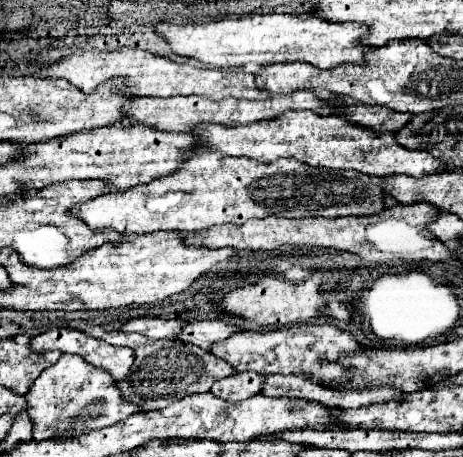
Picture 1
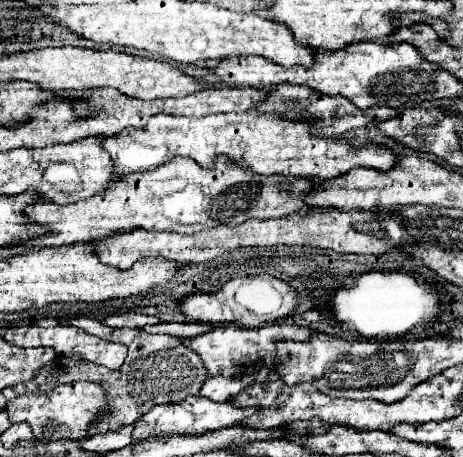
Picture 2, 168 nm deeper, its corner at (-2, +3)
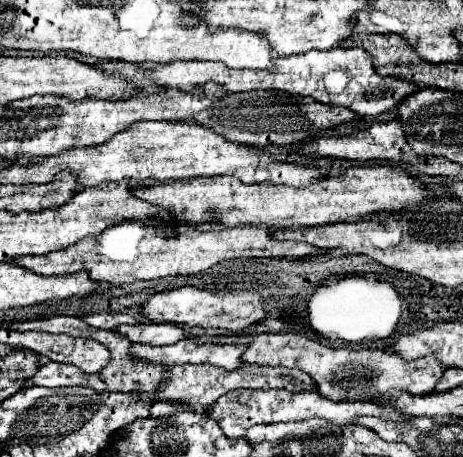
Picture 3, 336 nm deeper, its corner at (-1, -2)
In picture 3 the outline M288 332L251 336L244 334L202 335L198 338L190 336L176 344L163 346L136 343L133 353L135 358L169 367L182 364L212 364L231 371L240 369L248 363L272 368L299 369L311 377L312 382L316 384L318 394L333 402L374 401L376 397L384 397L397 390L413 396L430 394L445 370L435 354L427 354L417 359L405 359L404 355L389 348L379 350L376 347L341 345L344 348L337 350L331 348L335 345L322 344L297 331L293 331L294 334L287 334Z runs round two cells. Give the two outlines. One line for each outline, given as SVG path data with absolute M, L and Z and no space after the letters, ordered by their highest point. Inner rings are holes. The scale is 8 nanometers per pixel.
M293 331L294 334L287 334L288 332L251 336L244 334L202 335L197 339L200 343L209 341L219 344L244 344L247 350L242 358L248 364L302 370L316 384L318 394L333 402L374 401L376 397L384 397L397 390L405 391L413 396L430 394L445 370L435 354L427 354L417 359L405 359L404 355L389 348L379 350L376 347L341 345L344 348L337 350L337 348L331 348L335 345L322 344L297 331Z
M196 337L170 345L150 345L136 343L133 347L135 358L156 362L172 367L182 364L212 364L225 370L240 369L245 366L242 356L247 350L244 344L200 343Z

